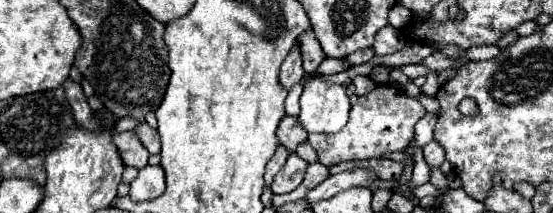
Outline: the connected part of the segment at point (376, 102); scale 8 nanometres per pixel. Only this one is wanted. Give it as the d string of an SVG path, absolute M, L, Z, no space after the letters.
M378 85L368 95L358 97L356 105L352 105L350 119L342 131L332 135L308 135L308 143L316 149L320 163L330 167L342 161L362 161L362 159L378 159L384 153L402 151L410 145L414 137L414 125L426 115L426 109L412 97L404 95L402 89L394 89L390 85Z

